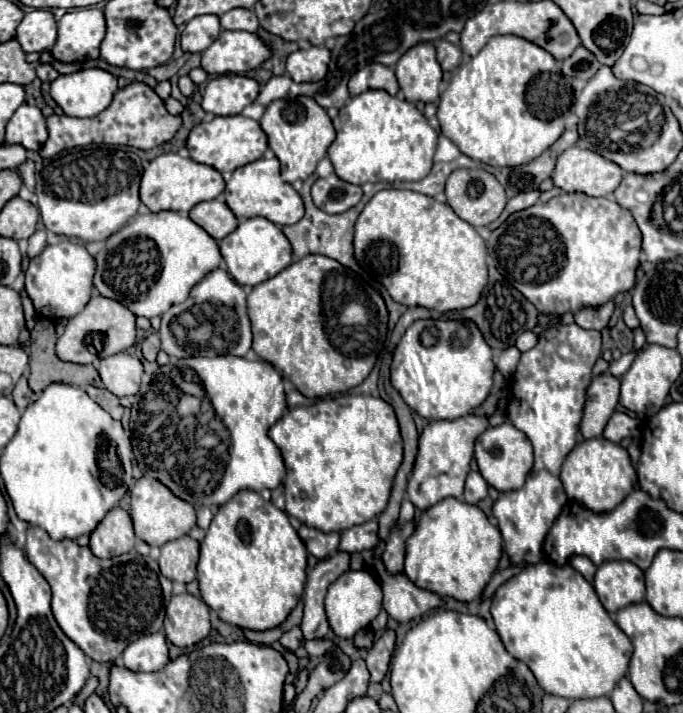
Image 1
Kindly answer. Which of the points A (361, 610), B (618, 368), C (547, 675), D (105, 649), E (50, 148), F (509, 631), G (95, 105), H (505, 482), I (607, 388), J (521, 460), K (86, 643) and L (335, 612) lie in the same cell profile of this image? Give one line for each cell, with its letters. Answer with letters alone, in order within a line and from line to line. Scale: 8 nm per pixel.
A L
B
C F
D K
E
G
H J
I

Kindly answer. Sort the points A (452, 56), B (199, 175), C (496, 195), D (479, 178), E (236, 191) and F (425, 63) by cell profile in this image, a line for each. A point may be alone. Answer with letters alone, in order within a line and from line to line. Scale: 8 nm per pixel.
A
B
C D
E
F

